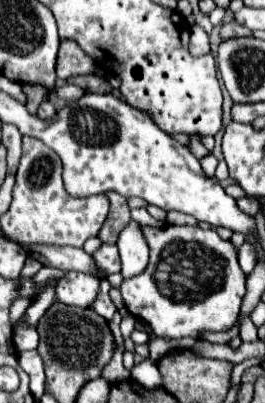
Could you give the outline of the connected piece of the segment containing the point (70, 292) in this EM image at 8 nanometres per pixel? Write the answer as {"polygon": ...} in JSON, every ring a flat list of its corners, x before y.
{"polygon":[[66,272,56,286,56,296,60,302,70,306,88,308,100,290,100,280,96,276,86,276,82,272]]}

